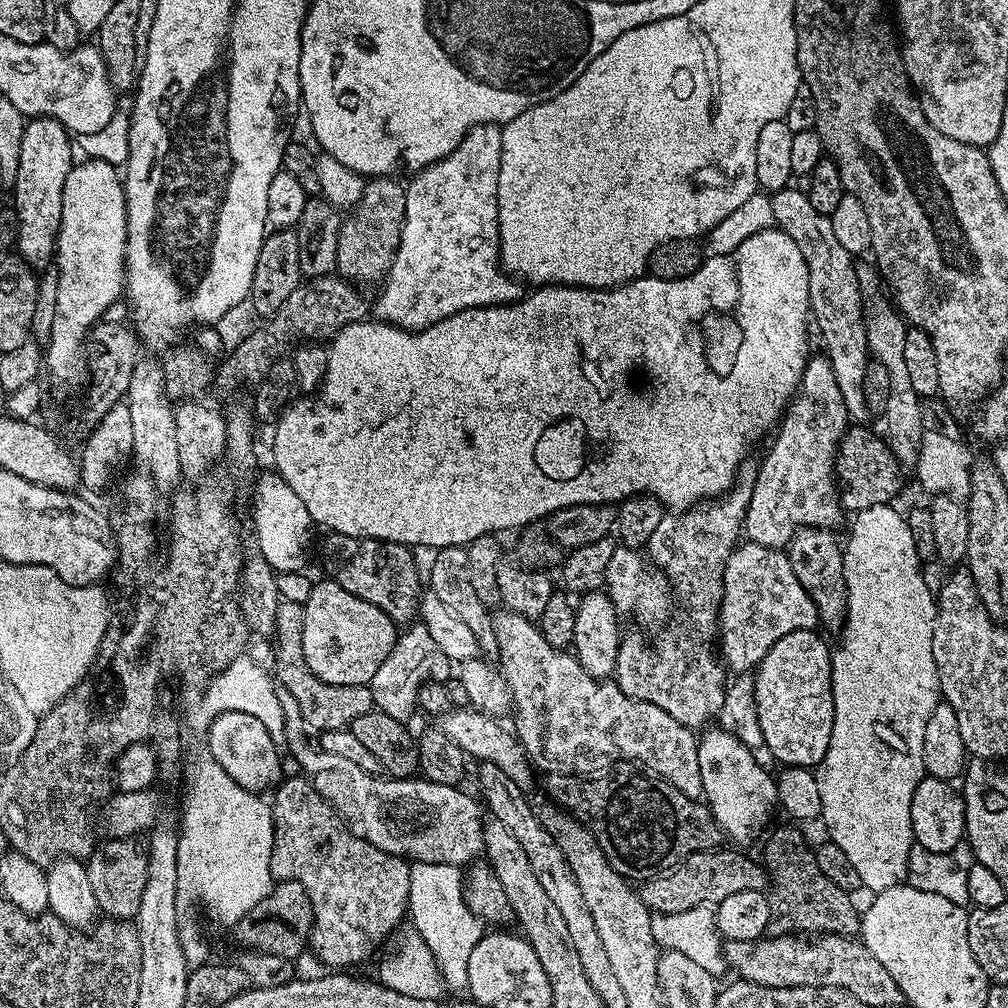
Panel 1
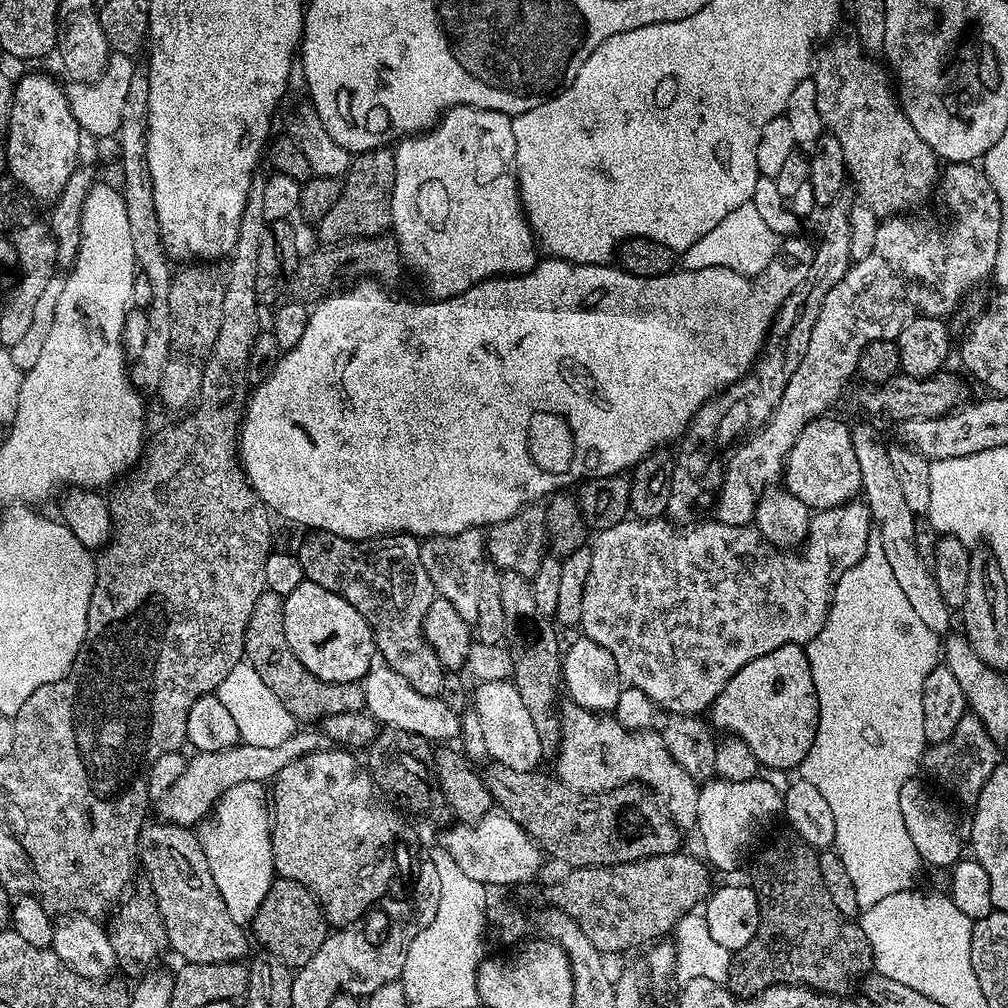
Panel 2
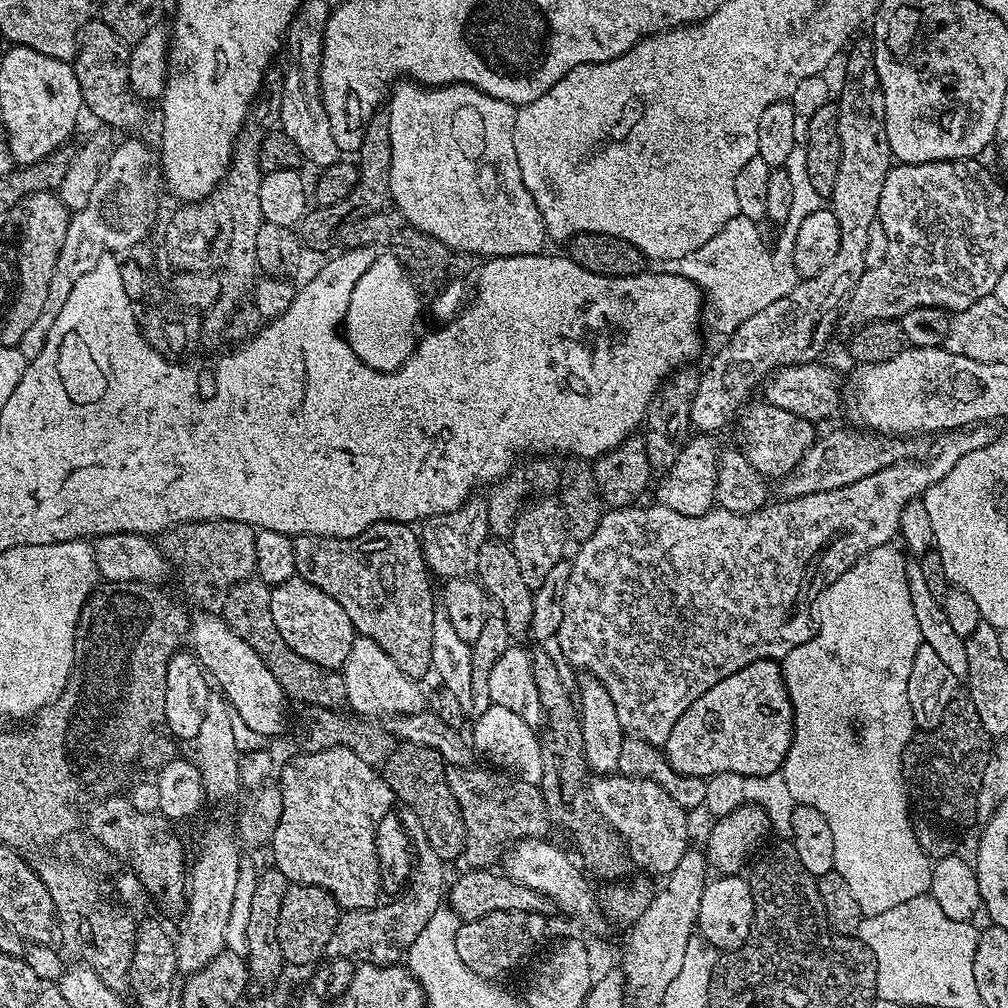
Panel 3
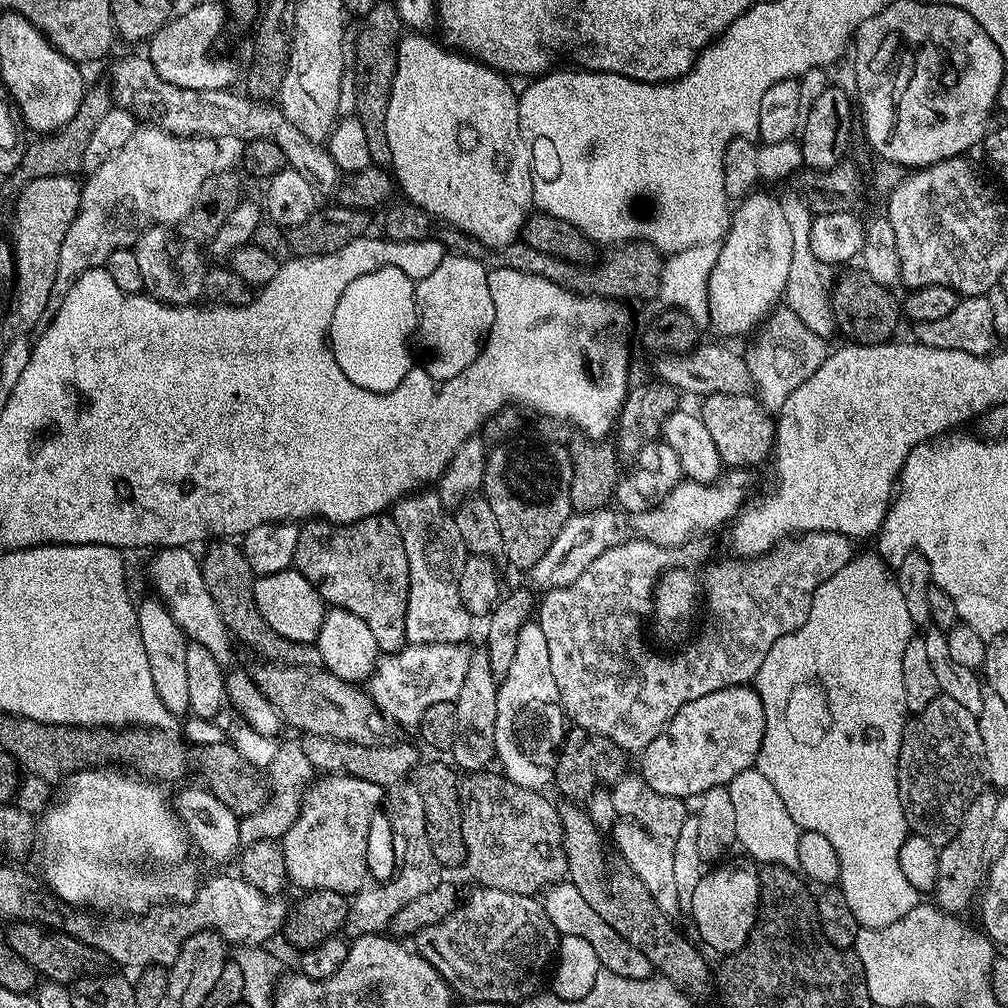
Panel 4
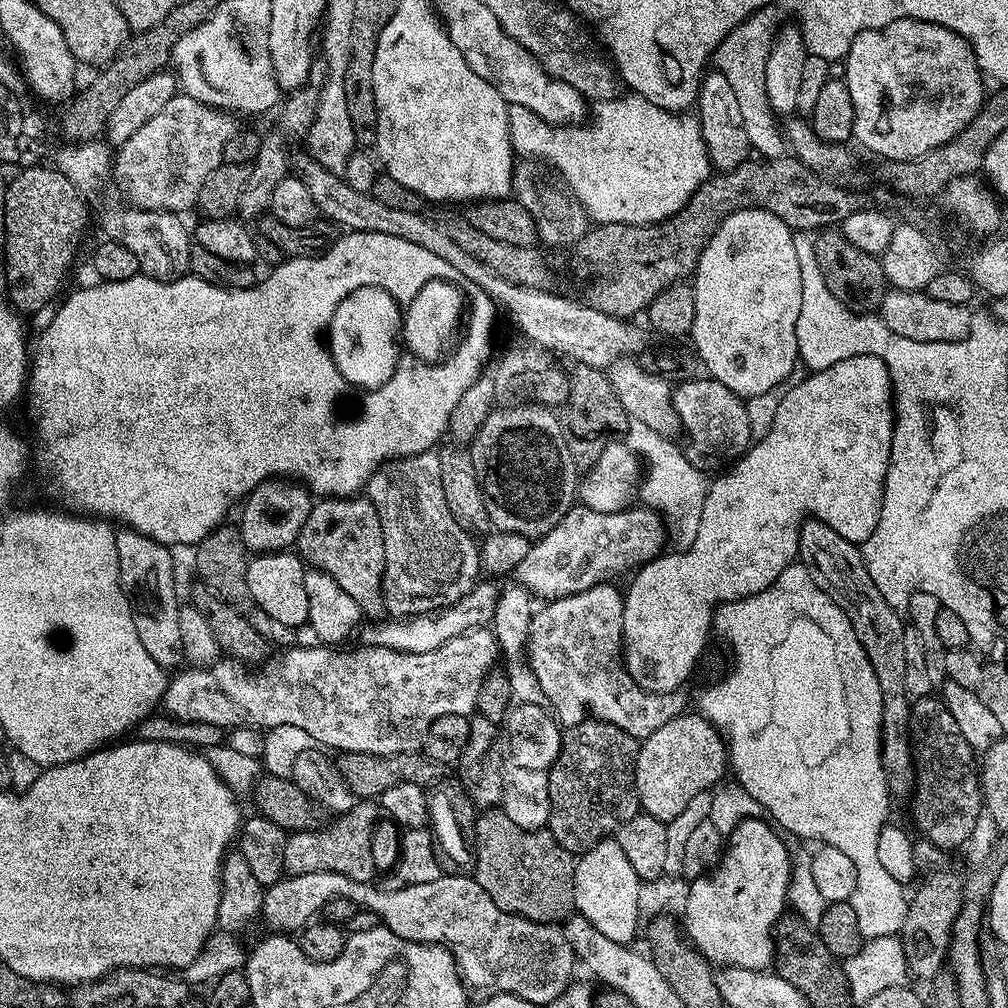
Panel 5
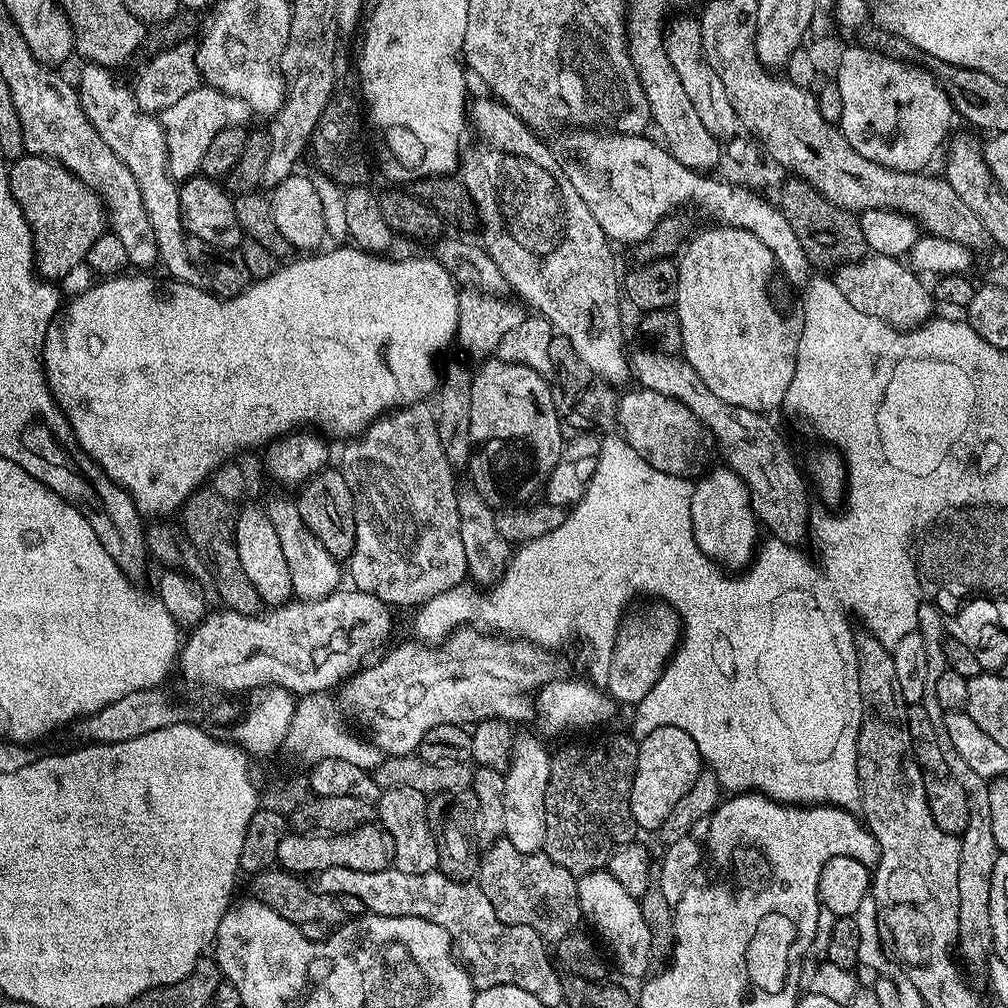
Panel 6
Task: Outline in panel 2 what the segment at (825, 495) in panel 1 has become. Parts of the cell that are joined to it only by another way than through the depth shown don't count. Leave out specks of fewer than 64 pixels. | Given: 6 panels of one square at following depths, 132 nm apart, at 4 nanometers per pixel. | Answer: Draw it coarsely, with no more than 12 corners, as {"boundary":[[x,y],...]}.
{"boundary":[[948,164],[948,225],[881,219],[826,294],[782,402],[731,449],[715,519],[753,523],[871,340],[991,277],[994,186]]}

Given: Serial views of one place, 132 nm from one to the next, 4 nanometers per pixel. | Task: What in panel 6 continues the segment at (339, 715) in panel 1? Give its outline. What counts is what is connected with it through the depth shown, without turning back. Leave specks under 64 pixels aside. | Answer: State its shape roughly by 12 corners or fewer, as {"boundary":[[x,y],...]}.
{"boundary":[[210,486],[182,509],[184,535],[225,609],[259,616],[238,562],[236,512]]}

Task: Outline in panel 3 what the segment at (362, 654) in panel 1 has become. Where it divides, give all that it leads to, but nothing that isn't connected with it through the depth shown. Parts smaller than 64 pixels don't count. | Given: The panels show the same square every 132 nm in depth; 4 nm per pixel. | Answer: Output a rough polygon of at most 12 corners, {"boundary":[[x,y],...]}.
{"boundary":[[294,575],[270,614],[290,650],[343,669],[358,633],[330,594]]}

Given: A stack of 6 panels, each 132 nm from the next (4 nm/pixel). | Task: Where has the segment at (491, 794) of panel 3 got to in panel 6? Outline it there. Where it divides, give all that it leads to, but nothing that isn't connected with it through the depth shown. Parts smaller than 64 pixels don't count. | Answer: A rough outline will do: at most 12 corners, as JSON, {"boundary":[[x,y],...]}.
{"boundary":[[499,839],[478,860],[494,914],[545,942],[582,924],[577,877]]}

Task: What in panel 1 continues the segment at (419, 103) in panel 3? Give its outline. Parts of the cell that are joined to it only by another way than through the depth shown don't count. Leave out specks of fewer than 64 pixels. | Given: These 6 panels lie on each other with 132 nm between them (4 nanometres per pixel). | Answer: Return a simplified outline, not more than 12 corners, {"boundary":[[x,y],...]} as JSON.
{"boundary":[[502,128],[407,181],[375,319],[408,332],[526,288],[500,262]]}

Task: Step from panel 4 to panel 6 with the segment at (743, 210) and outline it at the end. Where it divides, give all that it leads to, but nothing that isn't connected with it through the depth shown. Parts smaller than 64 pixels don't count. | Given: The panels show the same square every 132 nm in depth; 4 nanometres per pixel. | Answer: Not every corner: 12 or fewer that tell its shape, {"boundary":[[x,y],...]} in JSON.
{"boundary":[[754,234],[678,260],[682,353],[722,402],[783,405],[803,319]]}

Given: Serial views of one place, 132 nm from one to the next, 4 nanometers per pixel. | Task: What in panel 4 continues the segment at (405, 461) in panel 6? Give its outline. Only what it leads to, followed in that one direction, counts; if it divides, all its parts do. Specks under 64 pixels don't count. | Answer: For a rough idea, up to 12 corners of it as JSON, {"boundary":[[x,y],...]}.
{"boundary":[[439,493],[390,512],[408,575],[406,642],[461,644],[469,558]]}

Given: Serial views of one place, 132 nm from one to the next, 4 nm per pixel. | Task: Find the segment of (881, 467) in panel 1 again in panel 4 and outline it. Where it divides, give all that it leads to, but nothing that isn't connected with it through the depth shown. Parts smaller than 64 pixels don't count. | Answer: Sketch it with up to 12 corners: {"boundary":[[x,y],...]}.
{"boundary":[[755,395],[703,397],[700,420],[721,465],[771,457],[773,413]]}

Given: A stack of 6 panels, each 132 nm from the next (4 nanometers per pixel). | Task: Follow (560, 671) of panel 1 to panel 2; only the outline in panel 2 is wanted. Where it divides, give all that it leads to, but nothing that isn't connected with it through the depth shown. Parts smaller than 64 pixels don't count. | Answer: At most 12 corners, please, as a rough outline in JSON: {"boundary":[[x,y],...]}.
{"boundary":[[561,703],[554,772],[597,796],[635,782],[695,829],[697,781],[657,732]]}

